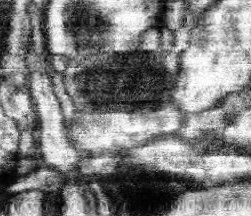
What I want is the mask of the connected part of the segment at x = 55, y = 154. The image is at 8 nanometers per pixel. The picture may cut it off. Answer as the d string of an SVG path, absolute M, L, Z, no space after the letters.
M32 51L29 58L31 73L28 79L27 87L30 89L31 96L33 96L33 103L35 103L36 115L38 119L37 134L39 134L39 146L38 146L38 157L45 159L47 162L61 168L61 170L67 170L69 176L72 177L72 167L76 164L76 159L80 155L80 150L75 149L69 145L69 142L64 138L62 134L63 127L63 116L62 110L58 99L53 94L53 88L49 84L48 75L43 73L38 68L38 63L32 55Z

